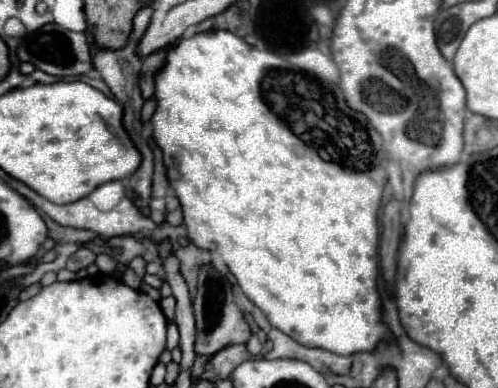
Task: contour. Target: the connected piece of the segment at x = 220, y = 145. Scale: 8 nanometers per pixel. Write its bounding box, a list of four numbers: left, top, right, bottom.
[152,30,388,356]

